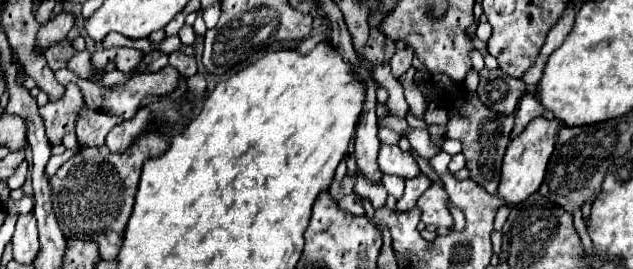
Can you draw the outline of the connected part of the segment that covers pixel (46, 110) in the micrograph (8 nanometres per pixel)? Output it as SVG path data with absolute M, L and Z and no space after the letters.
M67 84L65 96L59 102L49 102L47 106L39 108L39 114L45 120L47 138L53 146L59 146L63 136L75 130L75 122L79 118L79 112L85 108L83 92L77 84Z

